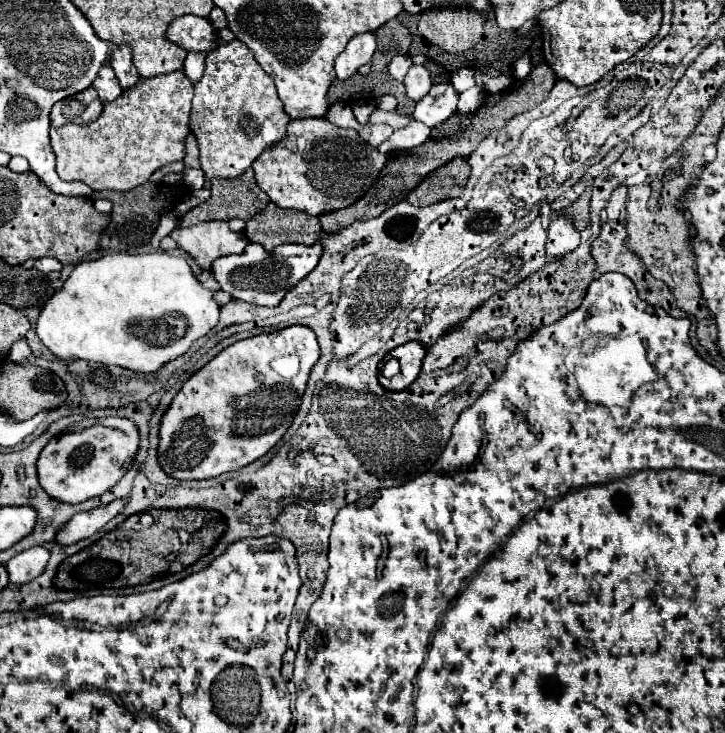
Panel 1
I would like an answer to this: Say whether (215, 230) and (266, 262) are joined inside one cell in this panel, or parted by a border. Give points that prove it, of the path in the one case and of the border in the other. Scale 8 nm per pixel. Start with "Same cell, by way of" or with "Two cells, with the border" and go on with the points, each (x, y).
Two cells, with the border (211, 270), (212, 263), (215, 262), (216, 259), (228, 255), (243, 253), (244, 249), (248, 246), (249, 242)

